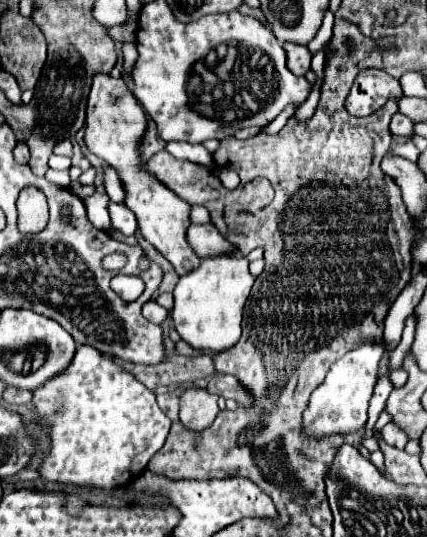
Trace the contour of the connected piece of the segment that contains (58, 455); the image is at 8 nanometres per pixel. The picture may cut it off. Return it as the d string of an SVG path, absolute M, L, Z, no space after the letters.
M79 345L71 365L33 391L31 407L37 413L37 425L41 425L51 439L51 449L37 467L39 477L75 487L113 489L115 485L125 485L131 479L131 467L133 477L143 473L149 459L163 447L171 427L169 417L157 407L155 393L137 381L135 375L121 369L111 355L103 355L91 345Z

